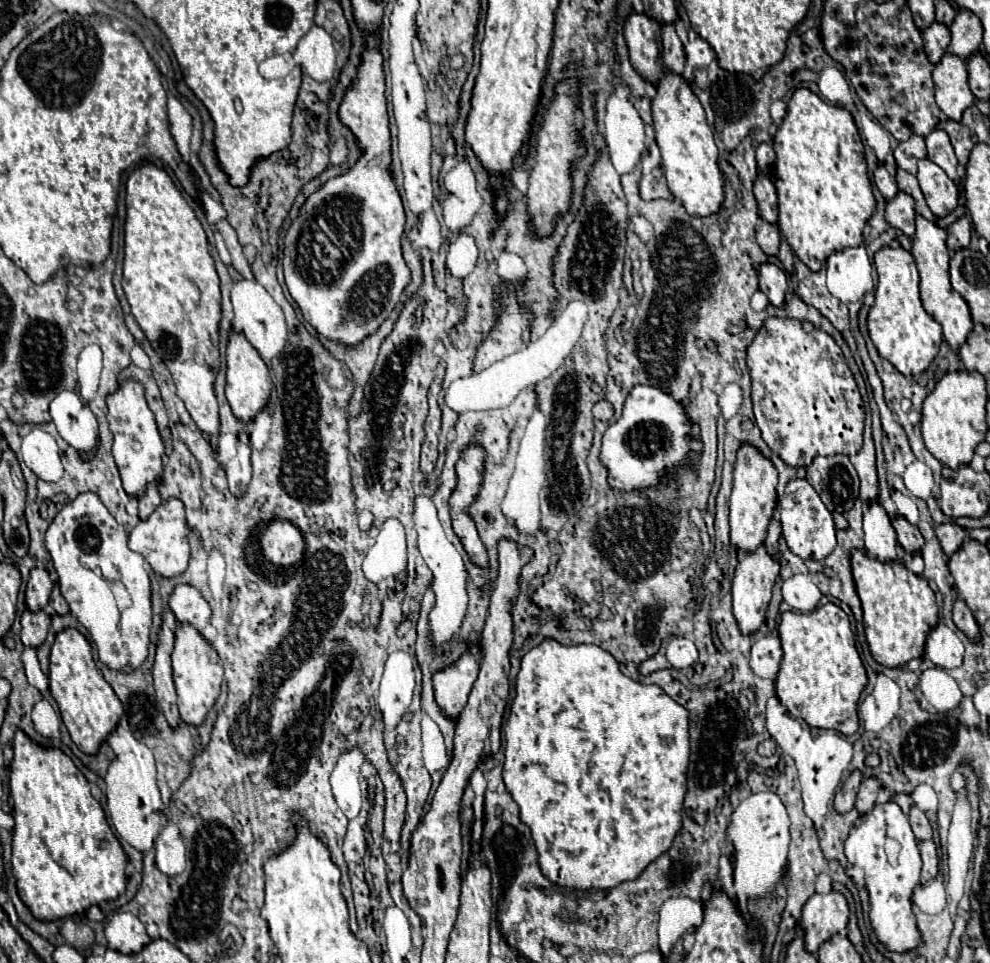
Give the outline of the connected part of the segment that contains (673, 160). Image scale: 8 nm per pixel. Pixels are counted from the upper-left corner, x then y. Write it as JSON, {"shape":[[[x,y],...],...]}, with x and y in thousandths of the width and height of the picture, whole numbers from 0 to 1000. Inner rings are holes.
{"shape":[[[672,73],[672,79],[664,87],[664,100],[658,112],[676,199],[690,212],[696,224],[718,224],[726,220],[732,204],[732,189],[724,170],[726,156],[720,145],[720,135],[712,125],[708,106],[688,79]]]}

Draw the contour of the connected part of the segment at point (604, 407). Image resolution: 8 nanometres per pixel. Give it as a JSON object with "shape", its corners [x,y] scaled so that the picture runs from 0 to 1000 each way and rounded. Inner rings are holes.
{"shape":[[[607,415],[607,417],[603,417],[601,420],[601,424],[599,424],[599,432],[601,432],[601,436],[607,436],[607,438],[617,438],[619,436],[619,422],[613,417],[613,415]]]}

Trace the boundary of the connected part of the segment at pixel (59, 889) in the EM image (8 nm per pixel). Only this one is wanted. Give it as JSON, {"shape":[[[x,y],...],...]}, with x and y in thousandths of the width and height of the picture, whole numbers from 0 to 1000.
{"shape":[[[17,760],[15,762],[15,768],[13,768],[13,779],[15,779],[15,785],[13,785],[13,791],[11,791],[11,814],[9,814],[9,820],[11,820],[11,827],[13,827],[13,849],[15,849],[15,860],[13,860],[13,908],[17,912],[17,924],[19,924],[19,930],[21,935],[25,937],[25,941],[31,945],[31,949],[37,953],[37,955],[62,955],[66,951],[76,951],[76,949],[86,949],[90,945],[90,941],[94,939],[102,939],[102,937],[110,937],[110,935],[116,935],[118,930],[124,930],[126,928],[126,918],[128,918],[128,910],[126,910],[126,899],[128,899],[128,887],[124,885],[120,872],[116,870],[116,866],[112,864],[110,856],[108,856],[108,849],[106,849],[106,843],[102,839],[102,835],[94,829],[92,825],[92,818],[90,818],[90,812],[86,810],[86,806],[76,798],[76,793],[72,791],[70,785],[66,785],[62,779],[58,777],[43,777],[43,775],[37,775],[33,768],[29,768],[27,762],[23,760]]]}

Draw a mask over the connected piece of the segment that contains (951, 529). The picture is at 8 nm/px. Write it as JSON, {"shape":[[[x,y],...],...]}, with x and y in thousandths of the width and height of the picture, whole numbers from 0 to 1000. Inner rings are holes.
{"shape":[[[957,542],[957,544],[948,544],[944,548],[944,555],[948,559],[951,571],[961,577],[963,573],[967,573],[971,569],[971,565],[975,563],[975,550],[971,546],[967,546],[965,542]]]}

